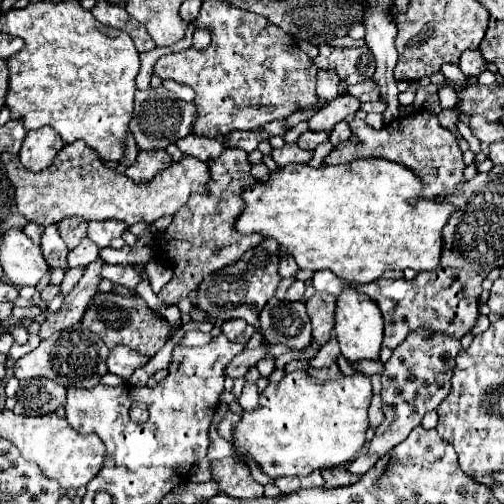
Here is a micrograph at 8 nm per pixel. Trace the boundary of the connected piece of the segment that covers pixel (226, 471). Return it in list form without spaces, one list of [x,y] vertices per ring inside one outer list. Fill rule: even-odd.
[[[234,457],[212,461],[212,479],[218,481],[220,491],[224,495],[236,497],[236,499],[254,499],[262,497],[264,489],[260,483],[254,481],[250,475],[248,465],[238,465]]]

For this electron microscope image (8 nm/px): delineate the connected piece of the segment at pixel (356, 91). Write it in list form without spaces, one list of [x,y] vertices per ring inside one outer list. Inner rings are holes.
[[[366,79],[366,81],[362,81],[362,83],[358,83],[358,85],[352,85],[350,89],[348,89],[348,93],[350,95],[354,95],[354,97],[358,97],[362,103],[364,101],[378,101],[378,83],[374,81],[374,79]]]

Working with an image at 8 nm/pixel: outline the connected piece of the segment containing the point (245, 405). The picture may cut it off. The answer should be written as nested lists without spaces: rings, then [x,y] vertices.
[[[246,383],[242,395],[238,397],[238,403],[244,411],[254,411],[258,407],[258,387],[254,383]]]

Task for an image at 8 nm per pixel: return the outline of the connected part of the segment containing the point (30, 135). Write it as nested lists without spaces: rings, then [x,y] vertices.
[[[42,127],[42,129],[26,133],[26,139],[22,143],[18,157],[26,169],[42,171],[52,163],[52,159],[62,147],[64,143],[56,135],[56,131],[50,127]]]

